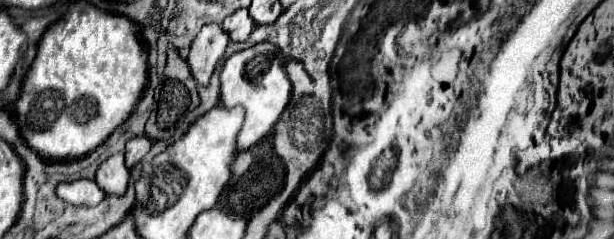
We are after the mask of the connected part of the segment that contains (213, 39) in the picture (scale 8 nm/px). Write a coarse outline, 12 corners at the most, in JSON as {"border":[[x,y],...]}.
{"border":[[218,23],[204,25],[192,41],[188,65],[208,85],[230,35]]}

